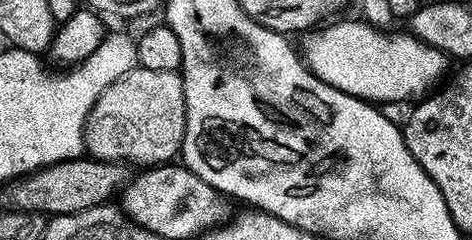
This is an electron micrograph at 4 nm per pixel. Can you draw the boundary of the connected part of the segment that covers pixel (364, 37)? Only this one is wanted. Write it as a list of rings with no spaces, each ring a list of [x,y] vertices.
[[[367,20],[339,21],[332,21],[308,33],[304,37],[308,38],[301,45],[302,57],[325,84],[355,98],[362,98],[367,103],[382,104],[403,102],[406,98],[418,99],[427,92],[422,90],[435,85],[438,87],[444,81],[443,73],[447,70],[449,58],[442,50],[427,46],[410,32],[386,34],[386,29],[372,25]]]

